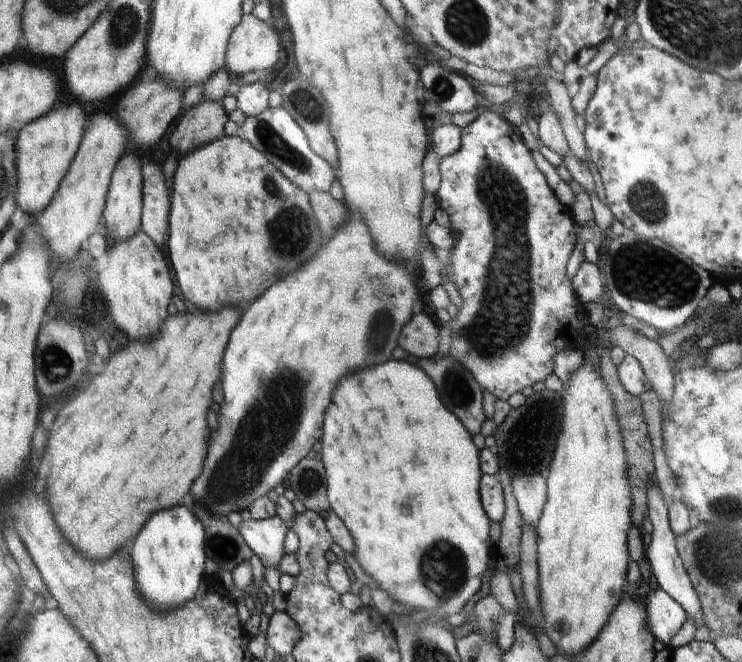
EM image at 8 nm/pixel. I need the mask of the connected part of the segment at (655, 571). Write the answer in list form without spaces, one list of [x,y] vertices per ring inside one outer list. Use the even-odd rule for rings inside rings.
[[[657,480],[648,486],[646,490],[648,496],[648,515],[652,523],[652,534],[650,544],[645,549],[646,559],[651,566],[651,572],[655,586],[667,592],[686,611],[687,618],[693,618],[696,628],[704,626],[704,616],[702,616],[702,606],[698,600],[698,594],[694,590],[682,559],[678,554],[675,544],[675,534],[669,523],[669,514],[665,503],[666,497],[663,495]]]

